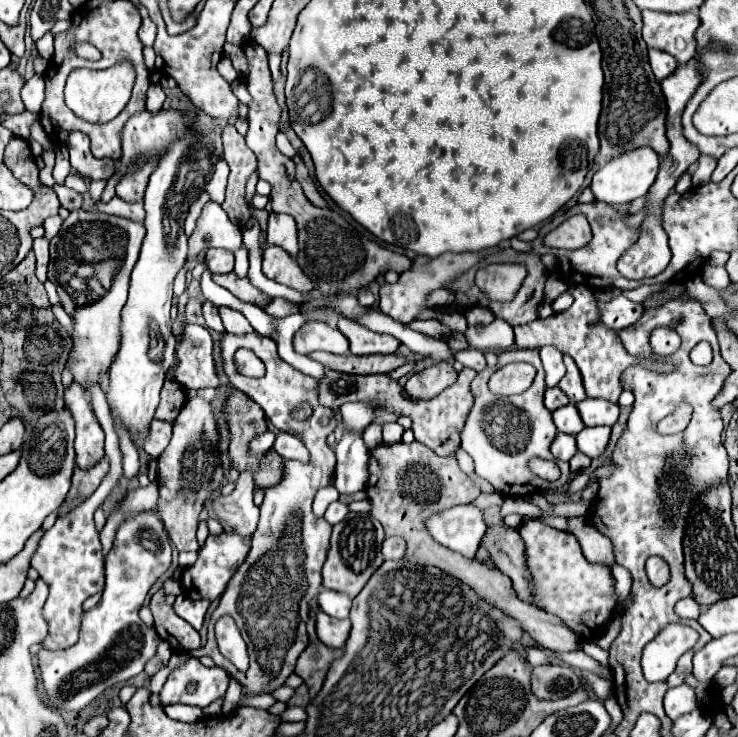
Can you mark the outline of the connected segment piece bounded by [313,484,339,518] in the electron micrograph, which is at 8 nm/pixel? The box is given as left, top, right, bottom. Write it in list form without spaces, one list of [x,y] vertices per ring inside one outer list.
[[[333,484],[321,488],[321,490],[317,492],[317,496],[315,496],[315,502],[313,502],[313,512],[315,512],[315,516],[321,518],[321,516],[325,514],[325,510],[327,510],[327,506],[329,506],[331,502],[335,502],[335,500],[339,500],[339,492],[337,492],[337,488],[333,488]]]

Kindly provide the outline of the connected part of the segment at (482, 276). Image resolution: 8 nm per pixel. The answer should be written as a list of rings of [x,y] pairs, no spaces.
[[[489,264],[475,276],[479,290],[493,302],[509,302],[527,276],[525,264]]]

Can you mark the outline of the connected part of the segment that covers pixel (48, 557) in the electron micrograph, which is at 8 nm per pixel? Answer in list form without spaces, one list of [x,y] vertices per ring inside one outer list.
[[[91,496],[65,518],[57,518],[53,528],[43,534],[35,554],[31,556],[31,566],[49,584],[49,598],[43,608],[49,636],[45,636],[45,640],[41,642],[43,648],[59,650],[73,646],[77,642],[83,614],[81,604],[95,592],[103,590],[103,554],[99,534],[93,522],[93,512],[99,504],[101,502],[97,502],[97,496]]]

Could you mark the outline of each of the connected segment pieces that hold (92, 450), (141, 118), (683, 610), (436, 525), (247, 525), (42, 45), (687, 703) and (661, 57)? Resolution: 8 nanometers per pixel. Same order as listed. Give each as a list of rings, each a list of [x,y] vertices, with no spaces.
[[[71,384],[65,390],[65,404],[69,406],[75,428],[77,428],[77,438],[75,438],[75,452],[77,452],[77,466],[79,468],[91,468],[97,464],[105,452],[103,452],[103,428],[99,426],[93,408],[87,400],[85,390],[79,384]]]
[[[159,110],[159,112],[135,112],[125,128],[121,130],[121,144],[123,144],[123,152],[121,152],[121,168],[123,168],[123,176],[117,182],[117,196],[125,202],[139,202],[145,188],[147,188],[147,180],[151,176],[151,172],[157,168],[157,160],[161,160],[161,152],[165,150],[165,144],[169,144],[169,140],[177,140],[177,136],[185,136],[185,128],[189,128],[189,124],[193,124],[193,120],[197,118],[197,114],[183,114],[179,110]]]
[[[689,596],[689,598],[683,598],[675,604],[675,614],[681,620],[697,620],[699,614],[701,614],[701,606]]]
[[[461,504],[429,516],[425,528],[441,546],[459,552],[465,558],[475,558],[487,524],[483,520],[483,510],[473,504]]]
[[[241,472],[235,490],[229,496],[217,496],[213,500],[213,512],[217,518],[243,538],[253,536],[259,520],[259,508],[249,490],[255,490],[253,476],[249,472]]]
[[[47,32],[47,34],[45,34],[41,40],[37,40],[35,44],[37,44],[39,56],[43,56],[45,60],[51,60],[51,56],[53,56],[53,34]]]
[[[681,684],[681,686],[675,686],[671,690],[667,690],[665,694],[665,712],[671,720],[687,714],[687,712],[693,712],[695,710],[695,692],[691,686],[687,684]]]
[[[649,50],[649,62],[651,62],[651,68],[659,82],[665,80],[667,76],[671,76],[677,68],[677,60],[673,60],[673,56],[669,56],[667,52],[661,52],[661,50]]]

